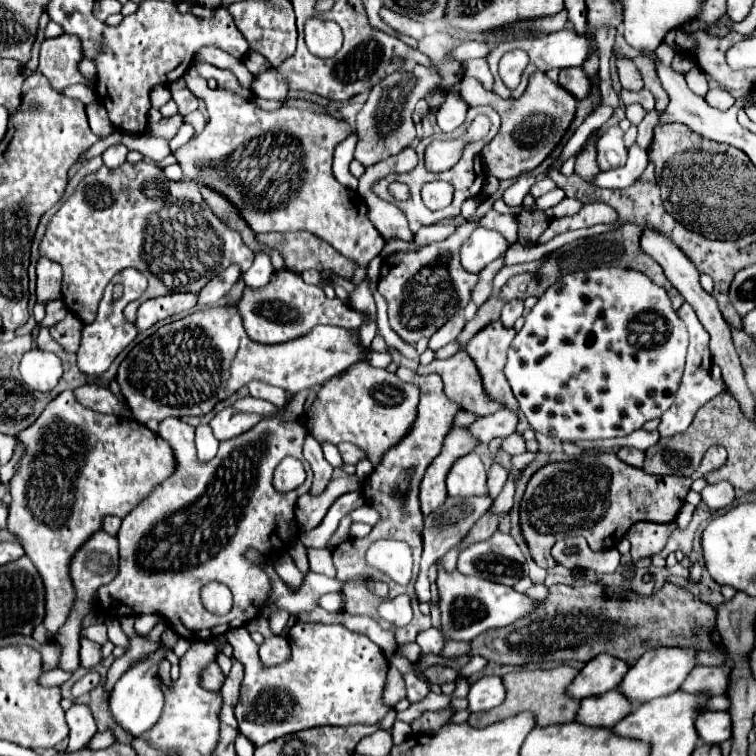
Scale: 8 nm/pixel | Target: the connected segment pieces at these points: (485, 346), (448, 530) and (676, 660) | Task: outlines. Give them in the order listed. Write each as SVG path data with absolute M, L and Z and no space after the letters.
M492 321L484 329L480 329L468 343L466 351L474 359L484 387L490 393L492 401L500 401L512 409L518 409L518 403L512 395L512 389L504 375L506 365L506 351L514 339L516 331L506 329L502 321Z
M490 493L486 495L476 495L476 497L448 497L446 503L432 511L424 519L424 533L422 533L422 545L424 545L424 567L420 567L420 575L416 581L416 595L418 601L430 601L430 581L428 581L428 569L436 559L440 559L452 545L462 541L462 535L472 529L472 525L490 509L492 497Z
M692 647L650 649L640 657L640 661L636 665L630 667L630 671L626 673L626 677L624 677L624 681L620 683L618 689L622 693L626 693L628 699L632 699L634 703L644 703L644 701L650 701L654 697L670 695L670 693L680 689L680 685L684 683L688 673L696 667L696 657L698 657L698 651L692 649Z

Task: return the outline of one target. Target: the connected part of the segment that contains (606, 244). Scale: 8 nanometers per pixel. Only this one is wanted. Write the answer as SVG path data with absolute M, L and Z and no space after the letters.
M626 223L622 229L608 233L608 235L598 235L598 237L590 237L590 239L578 239L558 251L554 251L546 263L542 263L536 273L520 273L508 279L508 283L502 289L508 289L508 301L512 299L526 299L528 295L536 295L540 297L552 283L556 283L556 279L560 279L566 273L574 273L574 271L588 271L594 267L624 267L624 269L636 269L644 275L648 275L654 283L658 283L660 287L666 289L668 297L672 299L672 307L678 311L680 305L684 303L682 295L668 283L666 275L662 273L662 267L656 265L656 261L646 255L640 247L640 237L642 237L642 227L634 225L634 223Z

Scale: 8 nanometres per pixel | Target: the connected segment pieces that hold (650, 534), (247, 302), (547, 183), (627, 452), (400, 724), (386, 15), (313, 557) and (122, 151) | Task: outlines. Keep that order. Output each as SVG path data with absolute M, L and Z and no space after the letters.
M640 521L632 525L626 533L626 539L630 541L632 561L660 553L668 541L668 535L674 531L674 527L676 527L674 523L658 525L658 523L648 523L648 521Z
M288 269L274 273L272 281L260 291L244 289L244 297L236 303L236 307L240 307L240 315L244 315L244 327L250 339L262 345L278 345L298 339L310 333L318 323L336 325L344 329L358 329L364 321L362 313L356 313L354 309L344 305L338 297L328 299L322 287L306 285L298 273Z
M542 179L542 181L536 181L536 183L532 185L530 195L532 195L534 199L538 199L540 195L548 193L548 191L550 191L550 189L554 189L554 187L556 187L556 183L554 183L554 181L550 181L550 179Z
M622 447L618 453L618 459L632 465L632 467L642 467L642 461L644 461L644 451L640 449L630 449L630 447Z
M396 721L394 727L392 727L392 739L394 739L394 745L400 745L404 739L408 739L408 735L412 735L410 725L404 723L404 721Z
M386 7L380 9L380 17L382 17L390 27L394 27L396 31L400 31L400 33L404 33L404 35L410 35L410 37L414 37L414 39L422 39L422 37L424 37L424 25L418 23L418 21L414 21L414 19L408 19L408 17L404 17L404 15L398 15L398 13L394 13L394 11L386 9Z
M308 549L308 559L310 559L310 569L314 573L322 573L326 577L336 577L332 553L328 549Z
M122 143L110 147L108 151L102 153L104 165L106 165L108 169L116 169L116 167L120 167L120 165L126 161L126 153L128 153L128 149L126 149Z

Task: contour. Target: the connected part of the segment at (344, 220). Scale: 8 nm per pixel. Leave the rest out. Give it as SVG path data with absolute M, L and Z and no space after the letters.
M194 69L184 75L184 81L188 89L206 103L210 115L204 131L174 153L184 171L184 177L196 179L200 185L210 185L212 189L226 195L240 211L240 215L248 221L254 233L310 231L318 235L338 253L358 263L358 269L352 277L352 283L358 285L364 279L368 263L380 255L384 247L384 237L368 219L368 207L362 197L356 191L338 183L332 175L334 147L352 133L352 127L346 121L336 121L328 115L296 107L264 111L250 99L244 99L224 87L208 89L206 81Z

